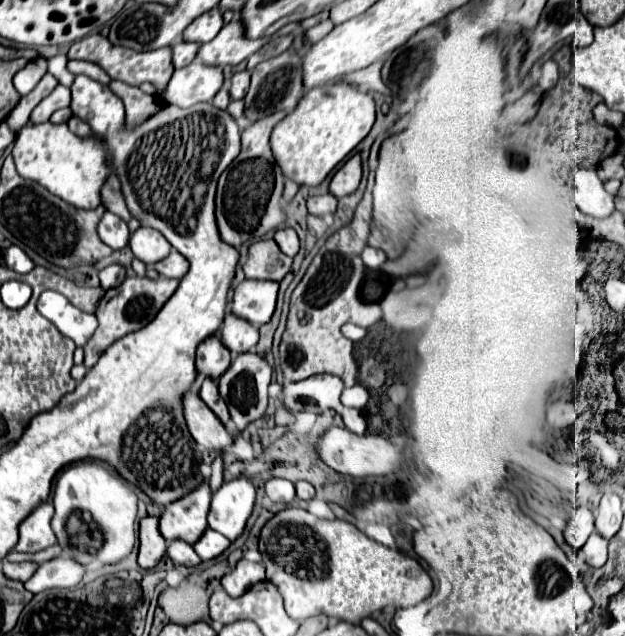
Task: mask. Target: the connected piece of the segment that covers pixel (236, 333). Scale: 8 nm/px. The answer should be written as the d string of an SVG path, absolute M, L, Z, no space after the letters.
M227 311L225 321L221 325L221 341L233 355L253 351L259 341L259 329Z

